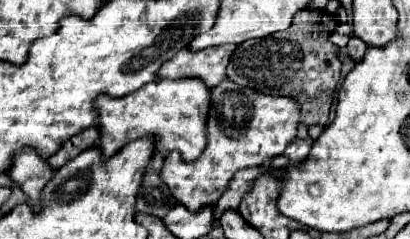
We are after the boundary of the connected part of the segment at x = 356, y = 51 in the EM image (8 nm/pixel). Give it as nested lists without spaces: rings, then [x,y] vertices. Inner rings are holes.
[[[352,37],[350,43],[348,43],[348,57],[350,57],[352,61],[362,61],[362,57],[364,57],[364,53],[366,53],[366,45],[356,45],[356,43],[360,43],[360,39]]]

